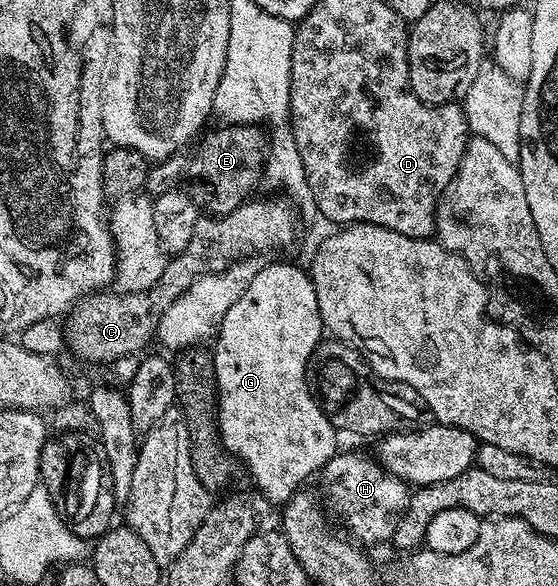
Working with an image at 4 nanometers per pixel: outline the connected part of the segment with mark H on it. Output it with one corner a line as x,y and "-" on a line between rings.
336,452
335,456
329,459
329,463
323,465
321,472
318,474
317,481
323,484
321,497
325,502
326,508
330,510
336,518
339,516
340,519
343,520
344,526
342,525
342,528
346,530
356,542
362,543
364,546
375,545
378,541
390,542
392,538
394,538
397,523
400,517
402,517
403,512
407,510
407,504
412,494
412,490
406,481
401,480
399,477
394,477
388,469
384,469
383,466
379,464
374,456
366,457
363,453

